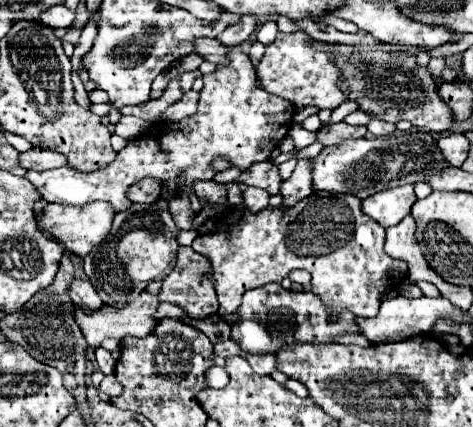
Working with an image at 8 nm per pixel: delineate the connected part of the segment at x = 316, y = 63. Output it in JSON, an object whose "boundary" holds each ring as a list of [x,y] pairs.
{"boundary":[[[303,30],[289,32],[289,34],[279,32],[275,42],[271,42],[265,48],[263,58],[255,66],[255,74],[263,90],[289,100],[297,108],[317,106],[321,110],[323,108],[335,110],[339,104],[347,100],[349,92],[345,92],[339,86],[343,76],[339,66],[333,62],[333,56],[335,56],[333,52],[319,52],[315,44],[311,44],[309,34],[305,34]]]}

